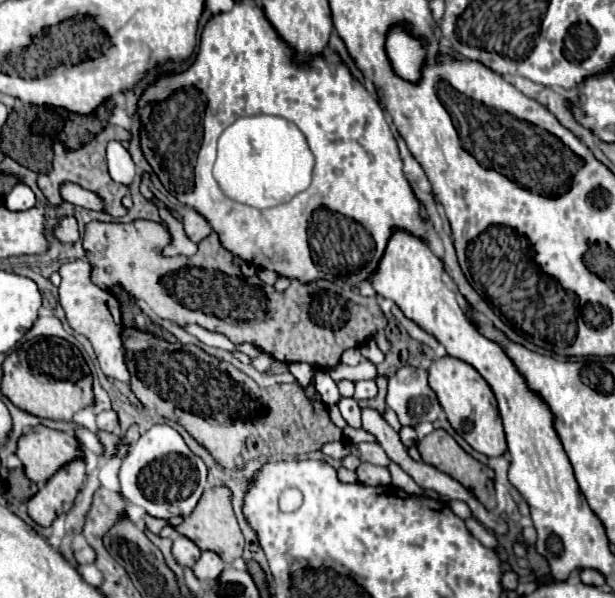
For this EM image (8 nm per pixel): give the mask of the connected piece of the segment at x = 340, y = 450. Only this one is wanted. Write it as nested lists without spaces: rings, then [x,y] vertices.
[[[326,443],[322,447],[322,453],[332,457],[332,459],[342,459],[350,453],[350,445],[348,443]]]

